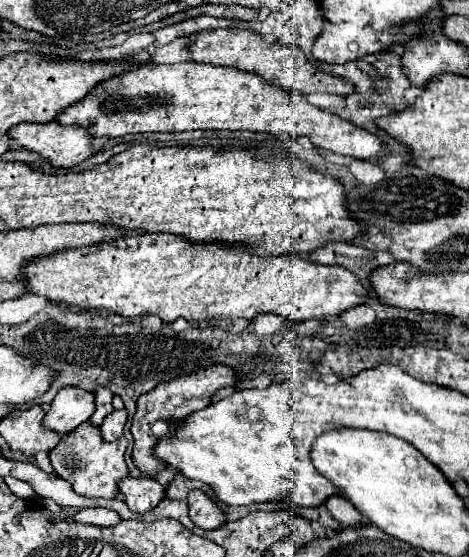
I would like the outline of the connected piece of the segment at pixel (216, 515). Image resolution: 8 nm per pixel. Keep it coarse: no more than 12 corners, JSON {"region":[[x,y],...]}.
{"region":[[203,491],[187,495],[197,527],[217,529],[225,513]]}

